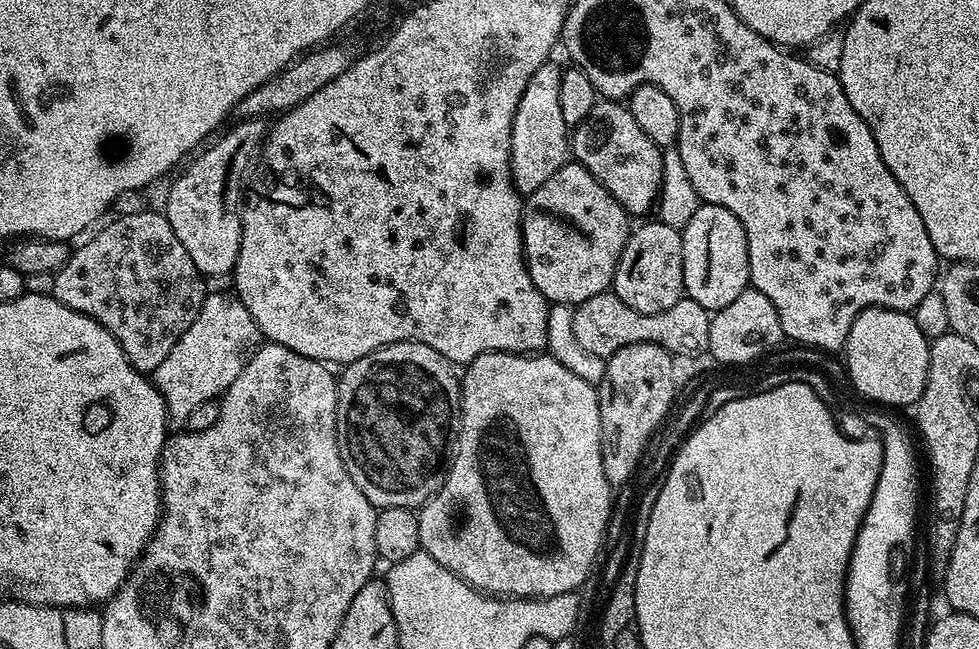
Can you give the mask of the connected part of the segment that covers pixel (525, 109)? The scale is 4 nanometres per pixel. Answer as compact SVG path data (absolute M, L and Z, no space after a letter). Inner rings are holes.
M555 62L538 66L538 70L534 70L534 78L526 82L526 90L514 114L510 138L512 183L521 194L538 190L538 186L542 186L542 182L559 170L570 156L570 126L566 118L562 118L562 105L558 102L561 71L561 65Z

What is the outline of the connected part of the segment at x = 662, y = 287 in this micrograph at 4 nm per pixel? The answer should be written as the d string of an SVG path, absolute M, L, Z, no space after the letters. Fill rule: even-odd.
M658 218L653 219L653 224L633 227L622 250L622 258L618 258L611 291L622 298L630 310L638 310L638 314L662 314L662 310L670 310L670 306L686 296L682 270L683 241L681 229L666 226Z

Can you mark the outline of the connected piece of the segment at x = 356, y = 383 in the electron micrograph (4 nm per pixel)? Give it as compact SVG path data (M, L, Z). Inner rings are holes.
M403 340L382 346L366 358L358 358L354 363L347 365L339 373L336 382L336 437L338 438L338 450L342 454L342 462L358 490L366 494L366 498L377 510L381 508L411 508L419 509L425 500L429 500L442 486L442 482L448 477L448 465L452 463L454 441L458 435L458 417L460 415L460 381L457 369L438 350L430 350L422 342Z

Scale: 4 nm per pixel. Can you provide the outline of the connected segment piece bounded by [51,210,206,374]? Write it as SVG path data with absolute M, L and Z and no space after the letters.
M163 211L132 212L99 228L87 237L89 240L81 248L71 249L68 261L54 273L51 295L62 302L62 306L70 306L70 310L78 310L106 326L135 368L145 374L155 373L166 354L170 354L174 342L178 342L190 322L198 318L206 295L205 277L194 266L190 254L186 254L182 242L178 242L174 230L170 230Z

